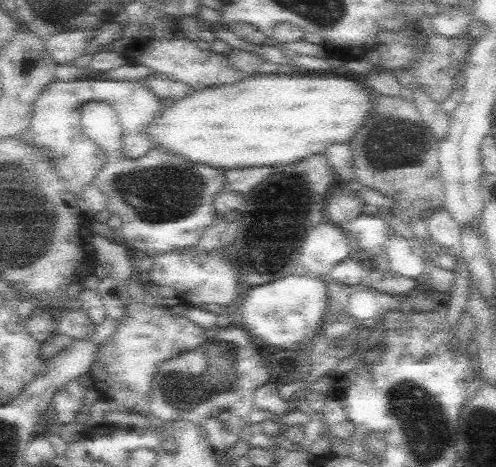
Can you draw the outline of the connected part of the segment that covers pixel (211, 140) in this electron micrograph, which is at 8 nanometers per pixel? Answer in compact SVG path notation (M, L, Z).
M293 70L293 72L285 73L252 74L251 76L241 79L239 82L205 87L201 90L191 91L191 94L187 95L187 97L183 97L173 103L165 103L162 112L158 113L158 118L147 125L147 136L151 136L151 138L159 144L159 147L165 148L165 150L171 150L171 152L175 152L175 154L179 154L179 156L183 156L183 158L195 162L195 164L211 164L211 166L215 166L215 168L227 168L228 170L266 166L275 167L281 166L281 164L297 162L297 160L305 159L307 156L326 153L327 146L330 147L331 144L349 142L349 140L353 138L353 135L355 135L355 132L359 130L359 127L363 127L361 124L367 122L372 107L373 96L369 94L367 88L363 88L363 82L344 78L344 76L337 75L334 71L317 73Z

